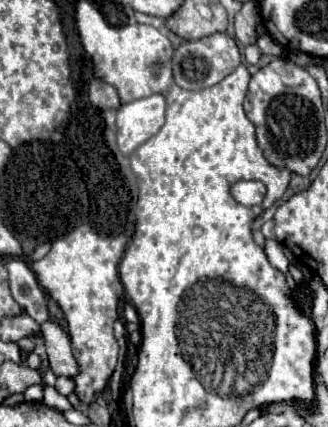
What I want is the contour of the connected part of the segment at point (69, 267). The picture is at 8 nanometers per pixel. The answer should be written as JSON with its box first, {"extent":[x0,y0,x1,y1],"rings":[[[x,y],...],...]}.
{"extent":[32,225,126,405],"rings":[[[80,225],[66,237],[52,243],[50,253],[32,263],[32,271],[40,285],[60,305],[72,339],[72,353],[78,361],[78,373],[72,377],[76,397],[90,405],[106,389],[118,359],[118,343],[114,337],[114,321],[118,319],[118,301],[124,287],[118,277],[120,257],[126,249],[126,237],[100,237],[90,225]]]}

